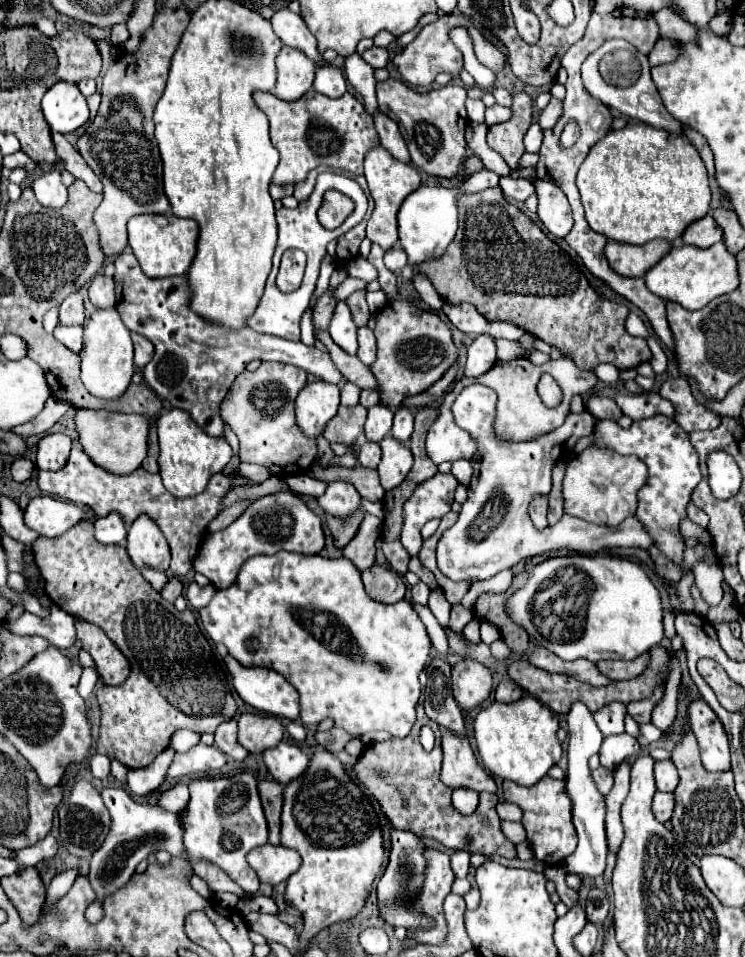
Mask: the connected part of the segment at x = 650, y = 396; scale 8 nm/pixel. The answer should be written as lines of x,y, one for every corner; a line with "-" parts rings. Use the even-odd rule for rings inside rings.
641,393
641,395
615,395
613,401
619,405
623,415
629,415
633,421
647,419
657,413
673,418
675,408
671,402
663,399
659,393

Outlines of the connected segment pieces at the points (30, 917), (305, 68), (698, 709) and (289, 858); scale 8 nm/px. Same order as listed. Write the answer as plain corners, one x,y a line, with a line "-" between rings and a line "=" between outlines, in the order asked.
25,867
19,871
21,873
3,877
1,885
7,897
11,899
11,903
17,907
21,919
25,923
35,923
41,905
45,903
45,885
35,867
=
283,47
281,55
277,55
277,87
273,95
283,101
301,99
313,85
315,63
305,59
301,51
293,51
291,47
=
693,699
689,703
691,729
701,747
703,767
707,771
727,771
729,763
729,743
725,729
713,709
703,699
=
265,843
261,847
255,847
247,855
247,861
259,875
261,883
269,883
275,887
287,881
299,869
301,855
295,849

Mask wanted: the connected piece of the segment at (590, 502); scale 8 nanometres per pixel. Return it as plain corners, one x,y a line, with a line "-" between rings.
587,447
569,461
563,479
565,513
597,525
619,525
637,509
637,491
645,483
647,471
639,459
621,457
609,449

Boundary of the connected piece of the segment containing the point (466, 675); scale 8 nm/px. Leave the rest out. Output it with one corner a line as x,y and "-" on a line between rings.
461,659
451,667
453,675
453,695
461,709
471,711
481,705
493,689
491,671
473,659

